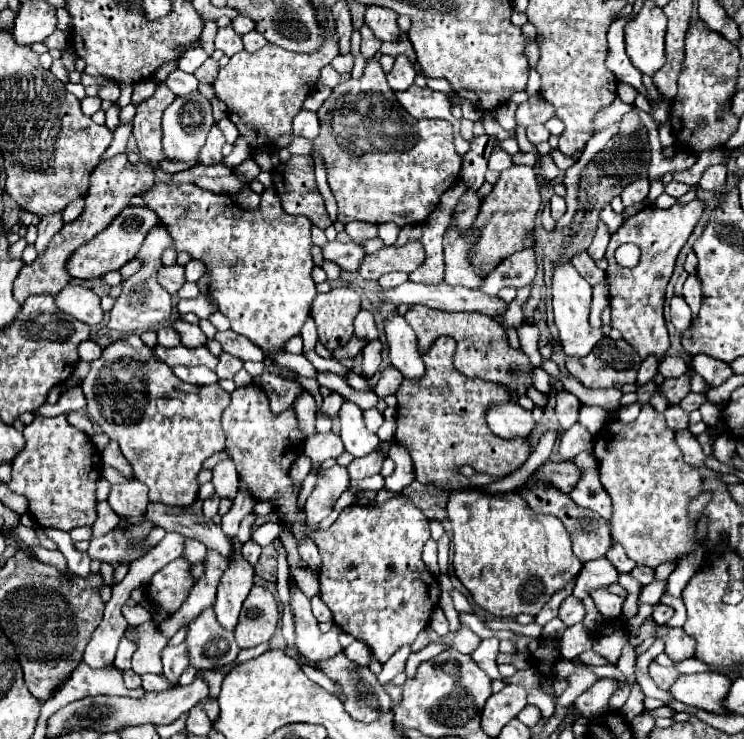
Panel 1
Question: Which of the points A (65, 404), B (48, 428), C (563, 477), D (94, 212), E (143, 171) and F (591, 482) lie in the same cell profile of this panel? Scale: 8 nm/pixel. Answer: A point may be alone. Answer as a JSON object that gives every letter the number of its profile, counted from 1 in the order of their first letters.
{"A":1,"B":2,"C":3,"D":4,"E":4,"F":5}

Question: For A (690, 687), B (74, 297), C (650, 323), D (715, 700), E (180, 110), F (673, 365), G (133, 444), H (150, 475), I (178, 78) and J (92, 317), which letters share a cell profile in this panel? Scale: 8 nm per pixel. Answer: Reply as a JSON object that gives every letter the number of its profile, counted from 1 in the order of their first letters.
{"A":1,"B":2,"C":3,"D":1,"E":4,"F":5,"G":6,"H":6,"I":7,"J":2}

